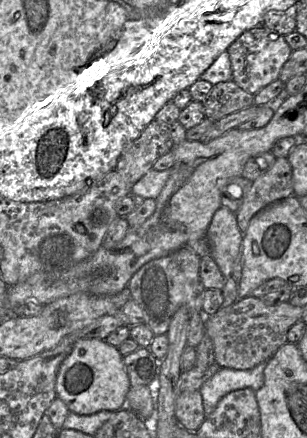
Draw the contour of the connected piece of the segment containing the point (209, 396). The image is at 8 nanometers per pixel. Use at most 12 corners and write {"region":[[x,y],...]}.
{"region":[[267,362],[220,367],[199,389],[205,416],[231,391],[264,384]]}

